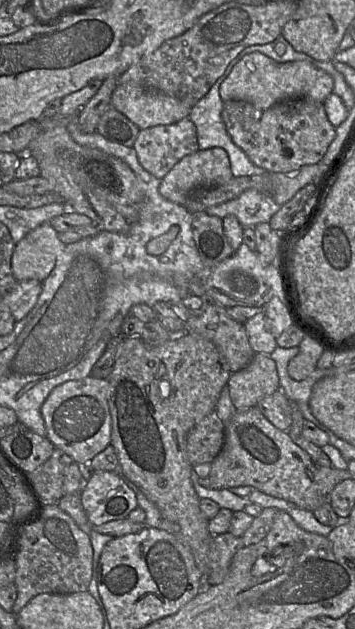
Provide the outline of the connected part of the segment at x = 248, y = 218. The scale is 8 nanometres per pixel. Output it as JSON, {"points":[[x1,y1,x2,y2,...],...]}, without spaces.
{"points":[[248,189,237,198,209,207,205,211,221,219,234,215,245,229,254,228,259,223,268,223,280,208,266,192]]}

